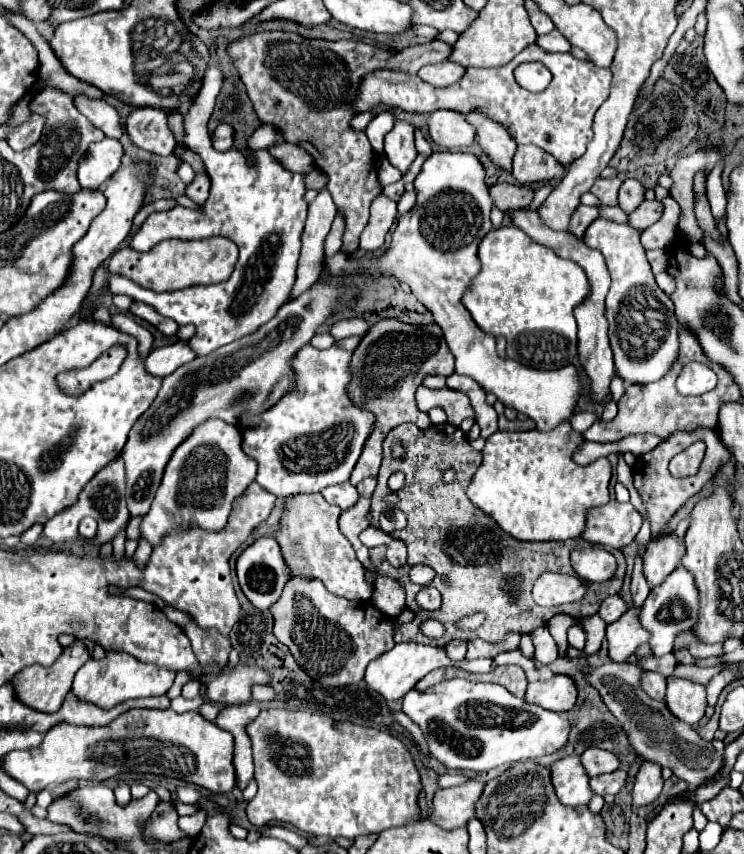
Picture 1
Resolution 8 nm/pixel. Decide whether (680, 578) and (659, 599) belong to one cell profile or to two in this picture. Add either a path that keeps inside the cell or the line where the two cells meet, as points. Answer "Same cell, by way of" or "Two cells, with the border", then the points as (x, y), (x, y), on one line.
Same cell, by way of (671, 590)

